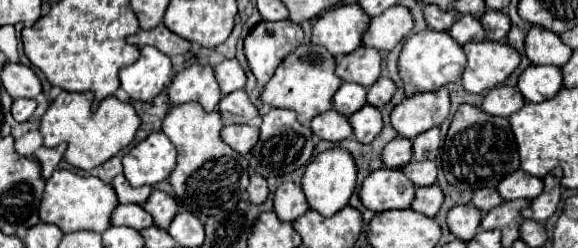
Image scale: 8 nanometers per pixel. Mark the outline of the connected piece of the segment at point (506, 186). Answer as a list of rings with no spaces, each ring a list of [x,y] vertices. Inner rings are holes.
[[[518,170],[508,174],[500,184],[498,184],[498,192],[504,200],[516,200],[516,198],[526,198],[526,200],[534,200],[544,188],[544,182],[536,176],[528,176],[526,172]]]

